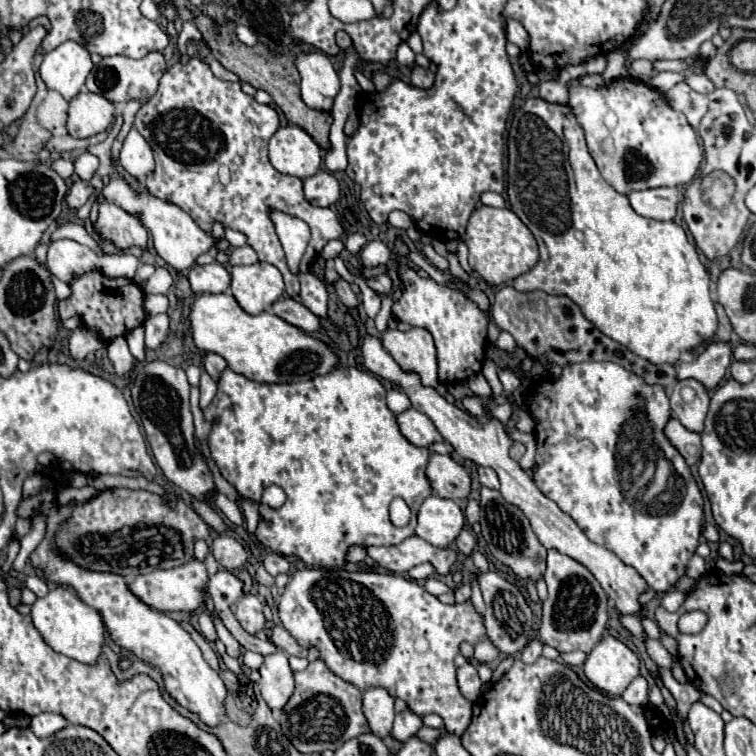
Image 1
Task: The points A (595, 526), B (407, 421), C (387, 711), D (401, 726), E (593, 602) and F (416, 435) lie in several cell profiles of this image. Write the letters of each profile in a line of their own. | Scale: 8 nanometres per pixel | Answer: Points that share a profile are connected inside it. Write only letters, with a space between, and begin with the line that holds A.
A
B F
C
D
E

